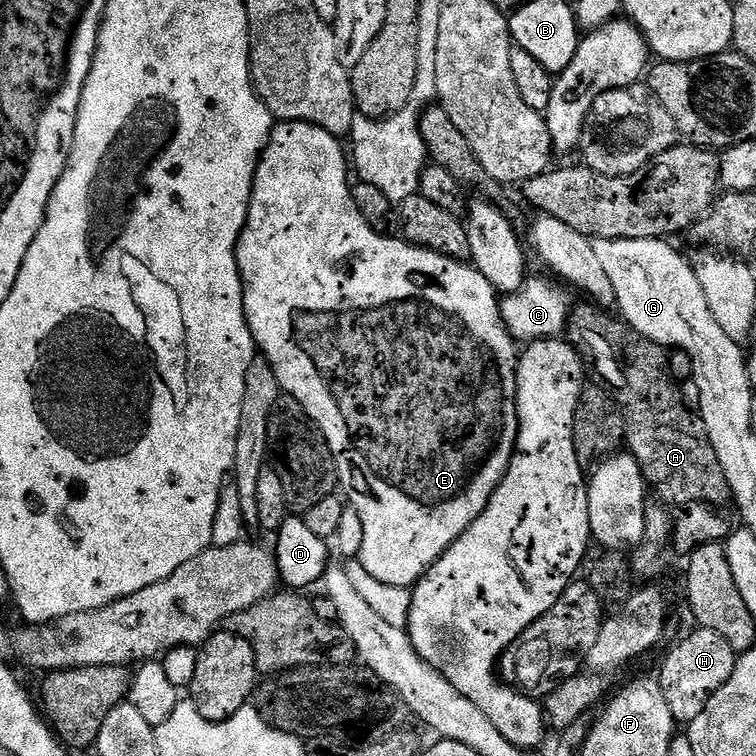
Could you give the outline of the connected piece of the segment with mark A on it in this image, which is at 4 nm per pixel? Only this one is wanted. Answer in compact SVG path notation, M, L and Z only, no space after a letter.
M577 303L566 329L567 339L573 348L580 353L585 365L600 375L599 383L610 393L624 419L624 438L627 451L638 462L644 475L645 485L657 492L659 499L668 506L686 504L707 504L724 506L728 504L730 493L726 474L722 474L722 462L718 462L718 454L714 454L714 446L710 446L710 438L706 434L704 424L695 411L684 405L684 396L680 393L681 385L673 380L668 372L666 349L655 344L650 338L638 334L629 324L614 321L608 317L607 311L601 310L595 303Z

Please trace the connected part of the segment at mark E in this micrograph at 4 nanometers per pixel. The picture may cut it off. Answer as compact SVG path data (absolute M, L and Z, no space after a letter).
M286 120L277 123L275 127L273 127L272 139L269 140L268 145L264 147L264 152L260 156L260 161L254 174L254 186L252 187L252 197L250 198L250 210L246 218L246 226L240 232L240 240L236 243L238 268L240 270L240 277L244 283L244 313L246 314L246 322L252 331L252 340L256 344L259 355L270 362L270 366L278 378L281 389L283 389L287 395L296 399L302 406L302 410L306 413L308 419L311 420L318 431L324 435L324 440L330 446L332 456L334 457L336 483L339 491L342 493L343 499L356 511L358 518L362 518L362 550L358 557L359 564L366 570L366 574L370 574L370 578L378 578L378 582L386 582L386 586L402 586L403 588L411 589L428 573L430 566L434 566L434 562L439 556L479 518L482 514L482 510L486 510L486 506L490 502L494 490L498 490L498 486L510 466L512 456L517 452L516 439L518 438L518 430L520 429L520 419L518 418L518 410L516 409L518 345L516 341L513 340L511 334L506 330L506 326L500 317L501 297L498 295L496 288L490 286L490 282L486 282L486 278L480 271L472 267L471 263L463 260L455 260L454 258L443 256L437 252L431 252L428 248L419 248L418 245L409 244L408 241L403 238L380 236L366 222L366 218L362 218L362 214L358 210L358 206L352 197L352 184L350 183L350 179L348 180L348 172L350 176L350 160L346 155L345 145L343 148L340 144L343 143L341 143L334 134L330 134L326 130L322 130L320 126L314 126L310 122Z

